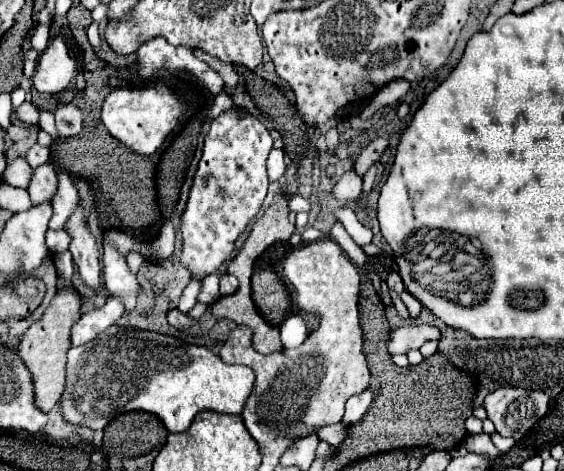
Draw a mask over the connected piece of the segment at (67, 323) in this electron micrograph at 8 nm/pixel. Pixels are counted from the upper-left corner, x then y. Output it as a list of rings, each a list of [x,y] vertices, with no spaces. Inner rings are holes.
[[[60,288],[56,296],[52,298],[50,306],[44,310],[42,318],[34,322],[24,334],[22,342],[18,346],[20,358],[26,362],[28,370],[32,370],[34,382],[36,382],[36,404],[44,412],[50,412],[54,404],[62,398],[64,394],[64,382],[66,382],[66,352],[70,350],[70,328],[80,320],[82,312],[82,296],[76,292],[76,288]]]

